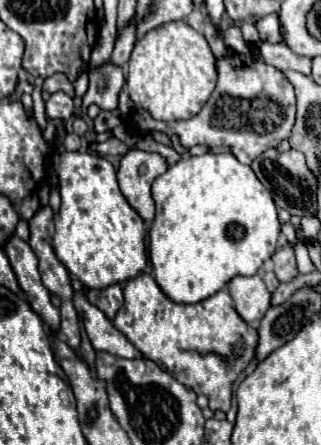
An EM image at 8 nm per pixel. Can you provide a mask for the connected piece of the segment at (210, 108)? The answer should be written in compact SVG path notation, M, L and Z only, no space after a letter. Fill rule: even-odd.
M252 51L250 65L244 65L244 53L226 55L216 61L218 83L202 107L198 115L188 121L156 121L148 111L136 107L132 113L132 121L142 133L150 133L154 129L164 131L166 135L180 135L180 143L184 147L192 145L208 145L208 147L230 147L236 159L244 165L250 165L260 153L270 147L278 147L282 139L288 139L290 129L294 125L296 113L296 97L292 83L282 75L280 69L264 63L260 59L260 51Z

